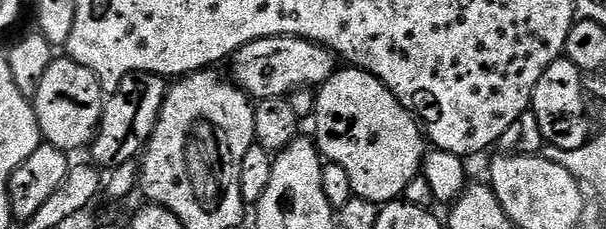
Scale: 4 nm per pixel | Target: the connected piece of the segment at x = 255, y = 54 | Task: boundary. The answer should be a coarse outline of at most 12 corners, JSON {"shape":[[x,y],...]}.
{"shape":[[278,35],[231,56],[252,100],[315,89],[337,70],[320,43]]}

